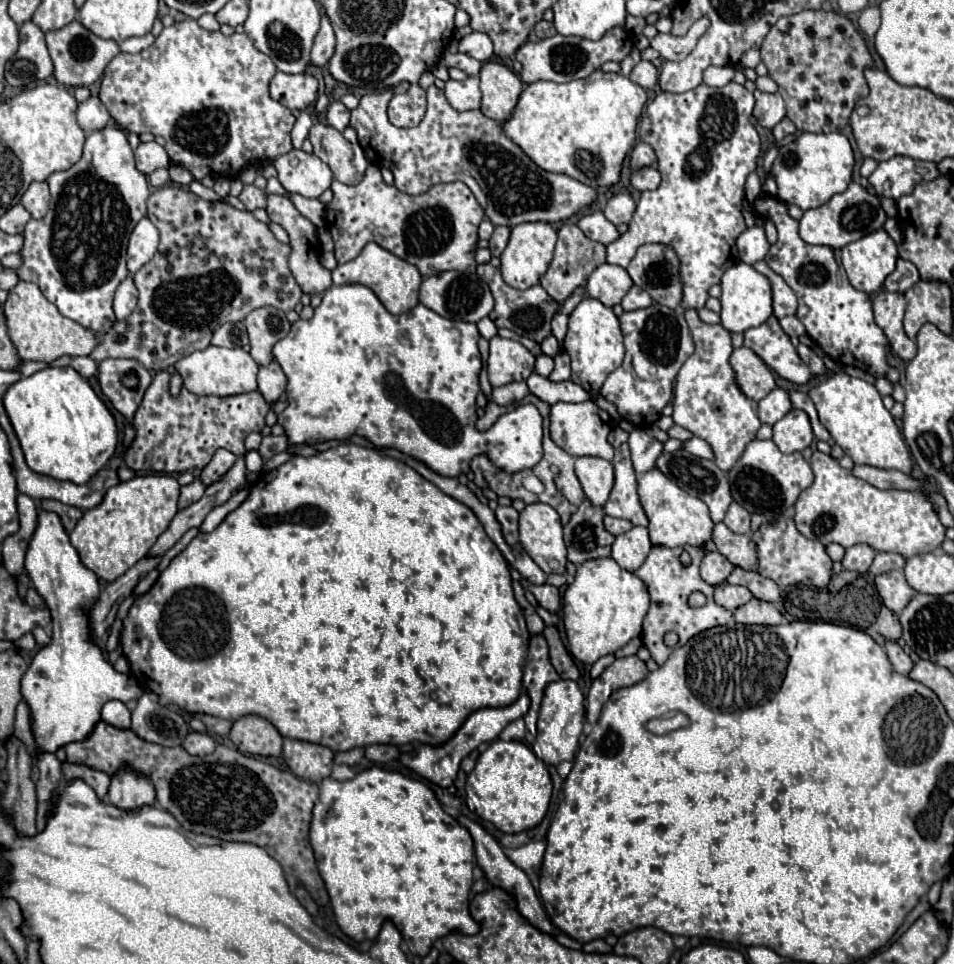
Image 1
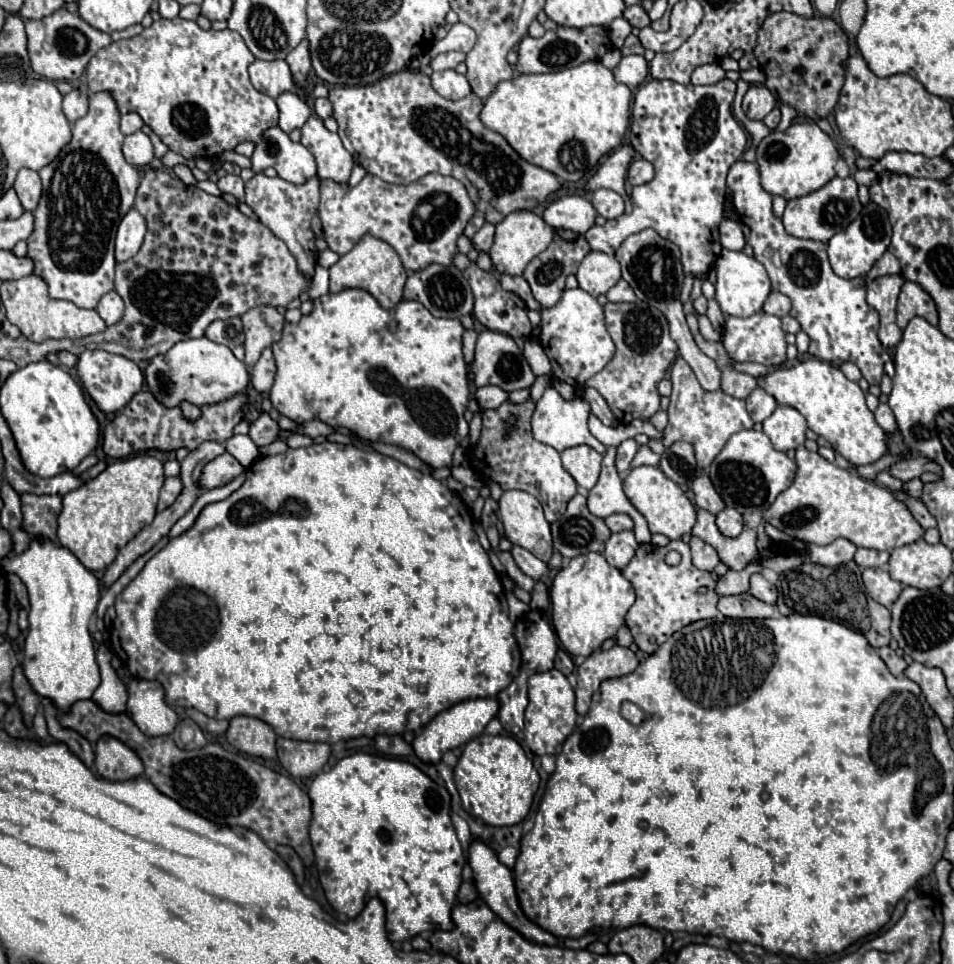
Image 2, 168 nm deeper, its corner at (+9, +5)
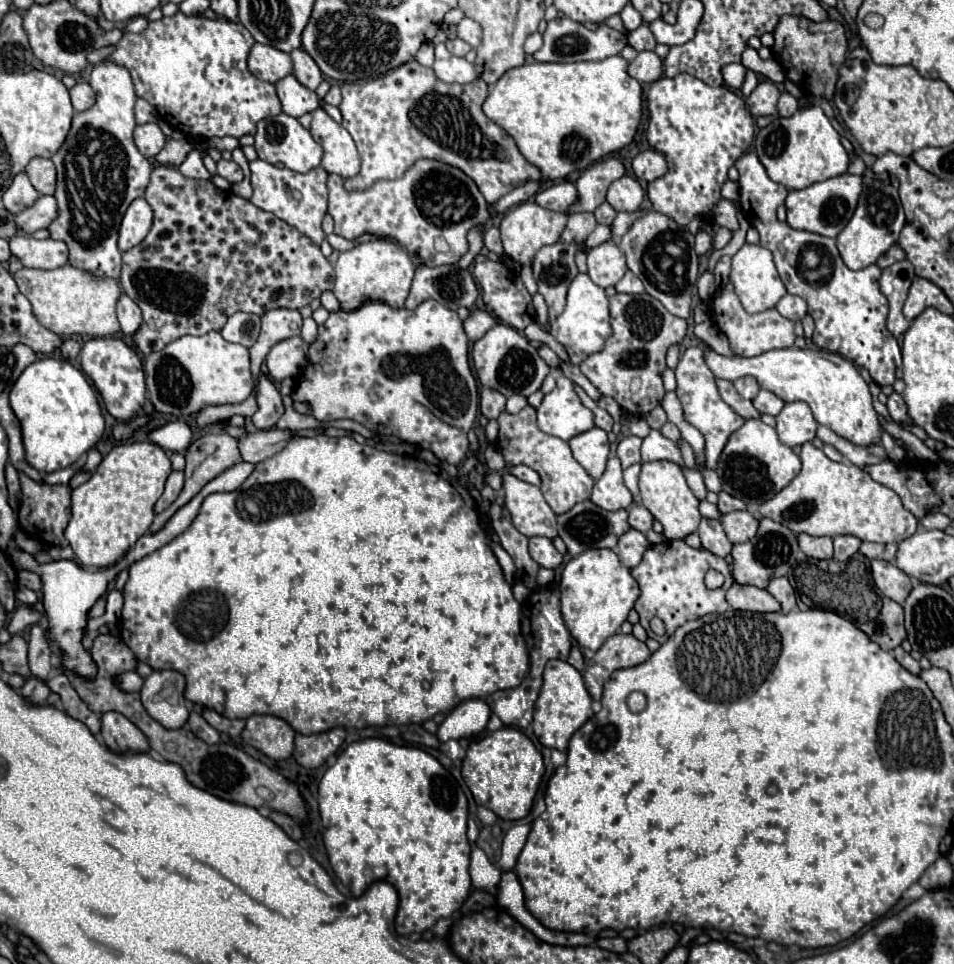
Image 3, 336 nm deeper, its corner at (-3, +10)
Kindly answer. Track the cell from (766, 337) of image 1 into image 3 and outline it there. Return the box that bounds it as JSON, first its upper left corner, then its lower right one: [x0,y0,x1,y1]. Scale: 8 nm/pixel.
[711,283,795,357]

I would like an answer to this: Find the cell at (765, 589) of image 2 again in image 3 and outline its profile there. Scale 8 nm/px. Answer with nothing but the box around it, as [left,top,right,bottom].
[767,577,795,613]

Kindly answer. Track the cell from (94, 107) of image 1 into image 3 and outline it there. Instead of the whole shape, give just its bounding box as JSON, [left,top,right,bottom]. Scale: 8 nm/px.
[71,81,95,111]

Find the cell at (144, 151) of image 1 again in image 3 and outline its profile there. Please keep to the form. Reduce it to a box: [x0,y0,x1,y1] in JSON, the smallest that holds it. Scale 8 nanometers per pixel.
[135,123,167,159]

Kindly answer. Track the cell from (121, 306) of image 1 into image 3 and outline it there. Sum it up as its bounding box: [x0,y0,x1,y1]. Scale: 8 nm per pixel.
[117,293,141,335]

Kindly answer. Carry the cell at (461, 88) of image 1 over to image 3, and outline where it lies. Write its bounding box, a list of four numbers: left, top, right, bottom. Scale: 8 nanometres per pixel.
[433,43,477,83]

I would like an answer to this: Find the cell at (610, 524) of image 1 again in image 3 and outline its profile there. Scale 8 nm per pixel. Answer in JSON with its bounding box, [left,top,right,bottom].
[629,505,653,533]

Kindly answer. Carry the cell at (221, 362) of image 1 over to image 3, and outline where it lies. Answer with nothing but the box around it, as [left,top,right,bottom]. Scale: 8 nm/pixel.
[145,331,253,417]

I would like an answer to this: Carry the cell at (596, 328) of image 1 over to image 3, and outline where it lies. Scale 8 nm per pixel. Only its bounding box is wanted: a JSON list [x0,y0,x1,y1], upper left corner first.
[549,273,613,365]

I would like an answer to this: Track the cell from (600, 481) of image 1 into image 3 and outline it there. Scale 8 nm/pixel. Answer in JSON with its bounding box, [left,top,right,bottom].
[569,429,609,481]

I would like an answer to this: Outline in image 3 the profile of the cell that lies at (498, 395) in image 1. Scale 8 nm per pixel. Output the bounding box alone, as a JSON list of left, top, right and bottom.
[481,387,507,419]

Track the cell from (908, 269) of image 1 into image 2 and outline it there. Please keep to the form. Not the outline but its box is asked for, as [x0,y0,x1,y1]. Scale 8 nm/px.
[867,252,901,280]

